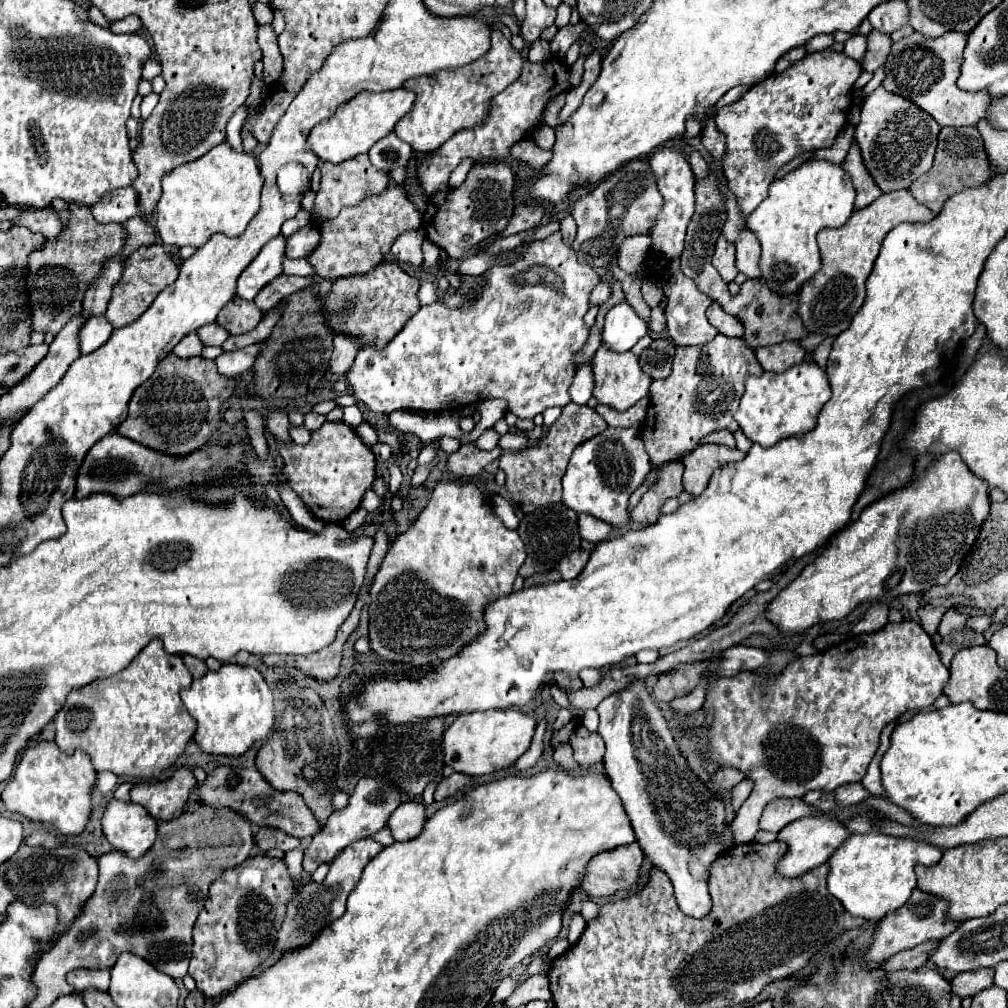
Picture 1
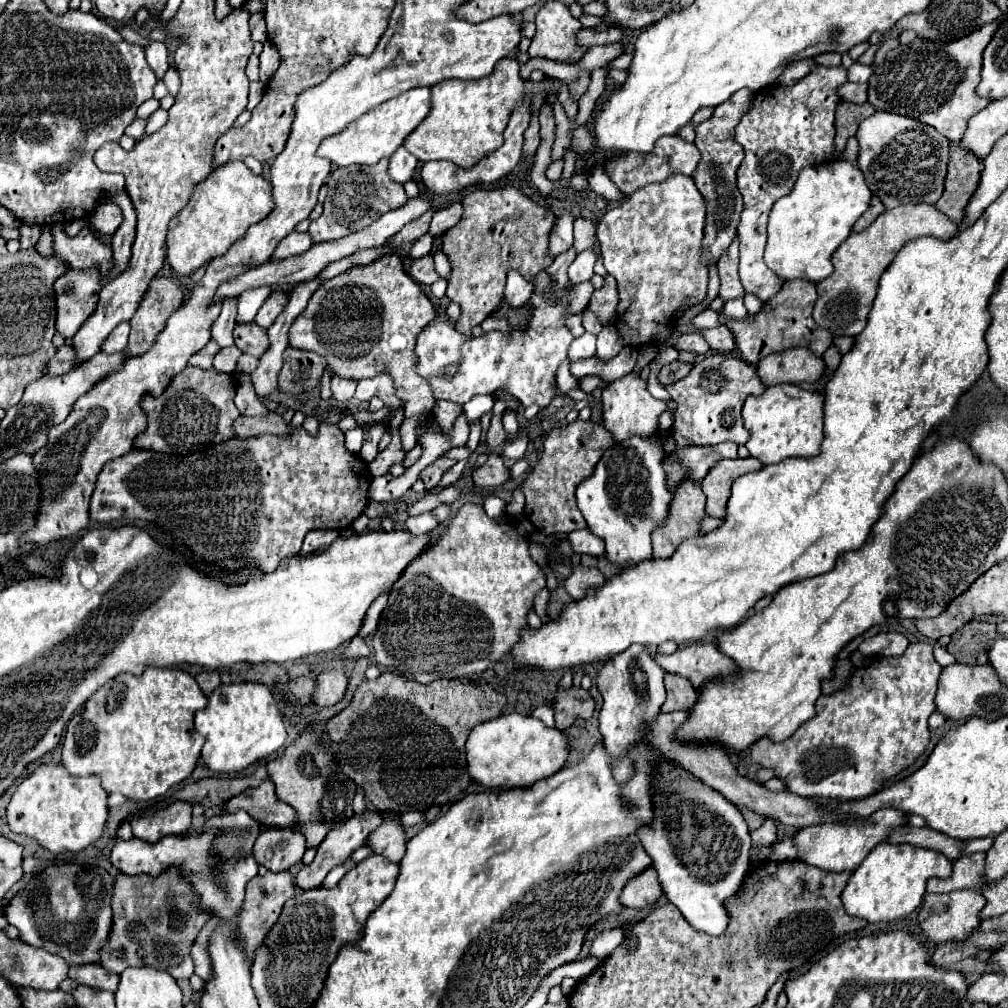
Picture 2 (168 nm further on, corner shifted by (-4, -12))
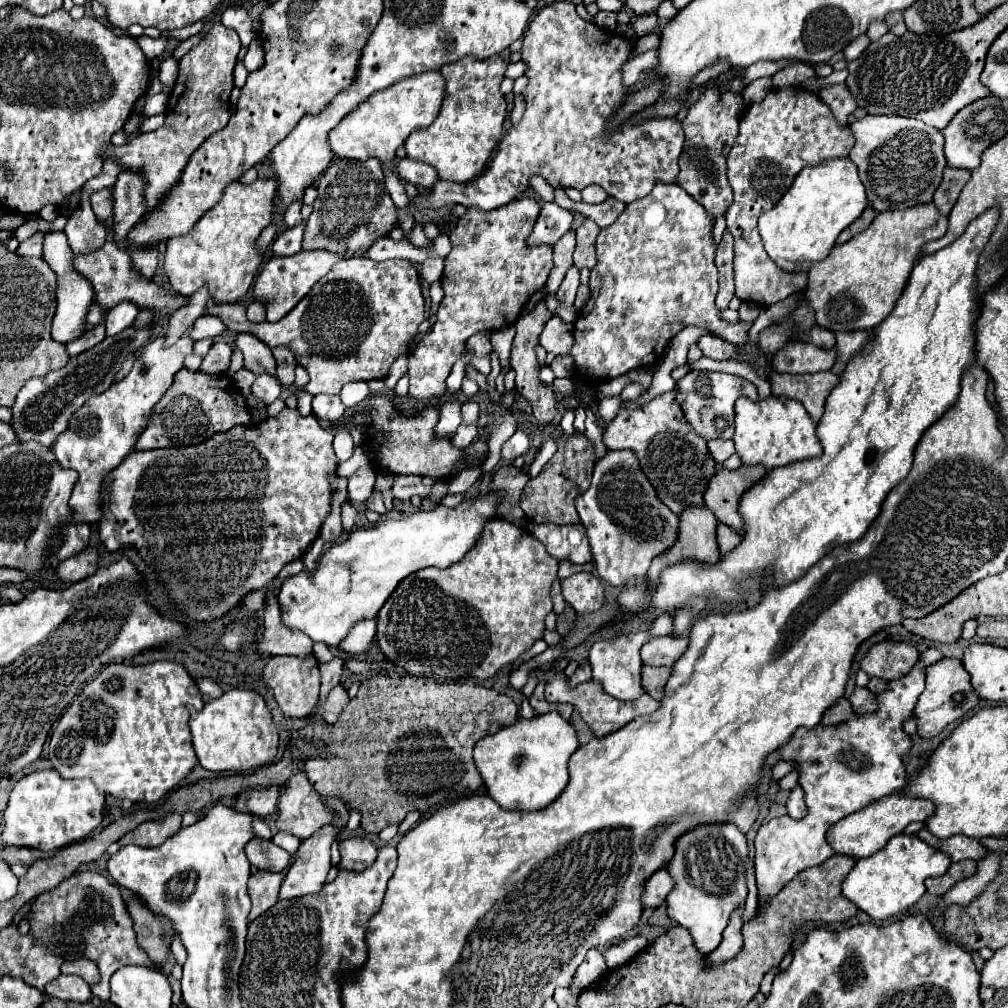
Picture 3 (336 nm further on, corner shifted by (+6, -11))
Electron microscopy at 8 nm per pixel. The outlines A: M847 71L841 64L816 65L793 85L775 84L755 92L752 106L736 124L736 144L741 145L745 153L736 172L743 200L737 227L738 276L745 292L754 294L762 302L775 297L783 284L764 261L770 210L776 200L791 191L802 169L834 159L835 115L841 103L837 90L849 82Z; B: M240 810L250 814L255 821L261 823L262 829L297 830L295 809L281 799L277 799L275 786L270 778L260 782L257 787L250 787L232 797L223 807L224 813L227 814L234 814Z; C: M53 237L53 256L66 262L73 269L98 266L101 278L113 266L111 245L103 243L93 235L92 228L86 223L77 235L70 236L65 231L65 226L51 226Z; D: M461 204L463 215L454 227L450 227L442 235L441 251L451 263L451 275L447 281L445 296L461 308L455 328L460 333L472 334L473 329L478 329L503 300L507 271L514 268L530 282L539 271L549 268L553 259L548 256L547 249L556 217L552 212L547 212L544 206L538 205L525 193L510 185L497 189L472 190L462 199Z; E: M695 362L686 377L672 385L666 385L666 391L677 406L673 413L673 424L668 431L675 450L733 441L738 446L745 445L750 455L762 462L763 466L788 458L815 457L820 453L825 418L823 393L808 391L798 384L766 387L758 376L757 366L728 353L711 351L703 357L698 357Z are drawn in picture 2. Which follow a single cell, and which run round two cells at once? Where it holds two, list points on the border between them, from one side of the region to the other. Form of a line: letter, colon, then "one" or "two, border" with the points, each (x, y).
A: one
B: one
C: one
D: one
E: two, border (767, 387), (760, 393), (751, 393), (741, 406), (742, 425), (748, 433), (745, 444)

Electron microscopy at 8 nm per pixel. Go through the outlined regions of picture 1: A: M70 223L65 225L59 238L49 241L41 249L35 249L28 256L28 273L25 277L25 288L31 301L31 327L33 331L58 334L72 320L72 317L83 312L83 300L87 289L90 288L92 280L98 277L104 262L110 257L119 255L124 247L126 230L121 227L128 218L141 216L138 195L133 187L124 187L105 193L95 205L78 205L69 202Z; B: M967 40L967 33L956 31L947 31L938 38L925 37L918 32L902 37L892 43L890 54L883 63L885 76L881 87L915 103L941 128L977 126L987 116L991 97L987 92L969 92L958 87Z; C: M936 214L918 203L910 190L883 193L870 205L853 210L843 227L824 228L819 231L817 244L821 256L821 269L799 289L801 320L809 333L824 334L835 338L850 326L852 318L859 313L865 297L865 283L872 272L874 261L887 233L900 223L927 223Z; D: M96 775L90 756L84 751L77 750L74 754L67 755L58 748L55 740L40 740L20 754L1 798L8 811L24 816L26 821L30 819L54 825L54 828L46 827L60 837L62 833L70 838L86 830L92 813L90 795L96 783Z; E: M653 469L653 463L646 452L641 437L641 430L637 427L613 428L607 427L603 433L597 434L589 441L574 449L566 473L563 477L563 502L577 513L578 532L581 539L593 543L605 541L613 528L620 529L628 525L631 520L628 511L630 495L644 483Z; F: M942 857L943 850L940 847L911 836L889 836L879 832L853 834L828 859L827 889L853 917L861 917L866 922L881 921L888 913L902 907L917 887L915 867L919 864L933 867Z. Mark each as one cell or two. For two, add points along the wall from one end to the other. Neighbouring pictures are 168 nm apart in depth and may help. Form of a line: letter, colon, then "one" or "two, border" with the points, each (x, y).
A: two, border (89, 206), (91, 215), (101, 223), (118, 222), (120, 224)
B: one
C: one
D: one
E: two, border (577, 514), (581, 512), (592, 514), (613, 527)
F: one

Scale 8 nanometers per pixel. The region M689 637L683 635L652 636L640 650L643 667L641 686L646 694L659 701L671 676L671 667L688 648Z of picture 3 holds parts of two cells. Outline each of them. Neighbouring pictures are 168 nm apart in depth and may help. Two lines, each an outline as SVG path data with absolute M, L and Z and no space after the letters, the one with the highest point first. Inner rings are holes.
M683 635L652 636L640 650L643 665L671 668L684 654L688 644L689 637Z
M643 665L641 668L641 686L643 691L654 700L659 701L663 697L664 687L666 687L670 676L671 668Z

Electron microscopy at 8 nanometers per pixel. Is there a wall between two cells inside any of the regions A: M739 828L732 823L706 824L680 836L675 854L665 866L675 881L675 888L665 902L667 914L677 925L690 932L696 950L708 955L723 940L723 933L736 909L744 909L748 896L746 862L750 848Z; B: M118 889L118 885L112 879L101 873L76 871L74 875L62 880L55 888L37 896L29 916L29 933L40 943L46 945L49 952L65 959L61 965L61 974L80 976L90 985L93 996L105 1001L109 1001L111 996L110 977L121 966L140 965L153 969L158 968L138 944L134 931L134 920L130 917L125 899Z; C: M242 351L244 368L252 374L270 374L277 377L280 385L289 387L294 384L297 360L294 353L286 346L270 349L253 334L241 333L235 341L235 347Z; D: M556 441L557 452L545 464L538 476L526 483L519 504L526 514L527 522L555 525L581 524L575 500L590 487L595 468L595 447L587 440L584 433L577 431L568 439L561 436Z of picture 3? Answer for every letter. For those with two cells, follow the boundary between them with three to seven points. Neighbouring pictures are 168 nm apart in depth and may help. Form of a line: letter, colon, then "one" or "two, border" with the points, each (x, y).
A: one
B: two, border (65, 960), (75, 957), (87, 957), (97, 966), (100, 978), (95, 984), (90, 986)
C: two, border (273, 349), (272, 354), (277, 376)
D: one

